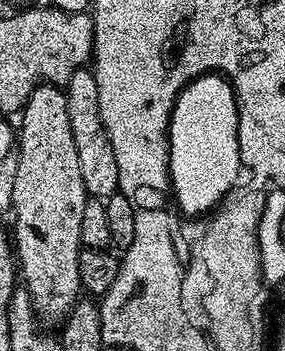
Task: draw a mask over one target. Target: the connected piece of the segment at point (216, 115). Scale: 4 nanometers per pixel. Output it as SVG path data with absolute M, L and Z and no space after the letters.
M203 74L191 80L189 84L183 88L182 93L178 95L178 99L174 101L174 109L170 115L170 183L172 185L172 196L178 204L187 213L190 218L198 218L203 214L209 214L217 208L219 202L230 193L230 189L239 183L238 168L243 167L240 158L240 133L238 130L238 99L234 96L234 86L222 74Z

